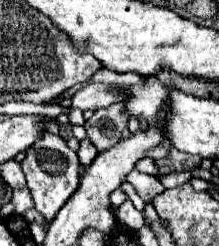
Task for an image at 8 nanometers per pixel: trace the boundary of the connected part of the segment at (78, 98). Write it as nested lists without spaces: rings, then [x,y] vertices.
[[[94,83],[94,85],[86,85],[84,89],[76,91],[72,97],[72,107],[78,107],[82,111],[86,109],[100,109],[100,107],[108,107],[116,101],[122,101],[122,95],[112,93],[112,85],[102,85],[102,83]]]

